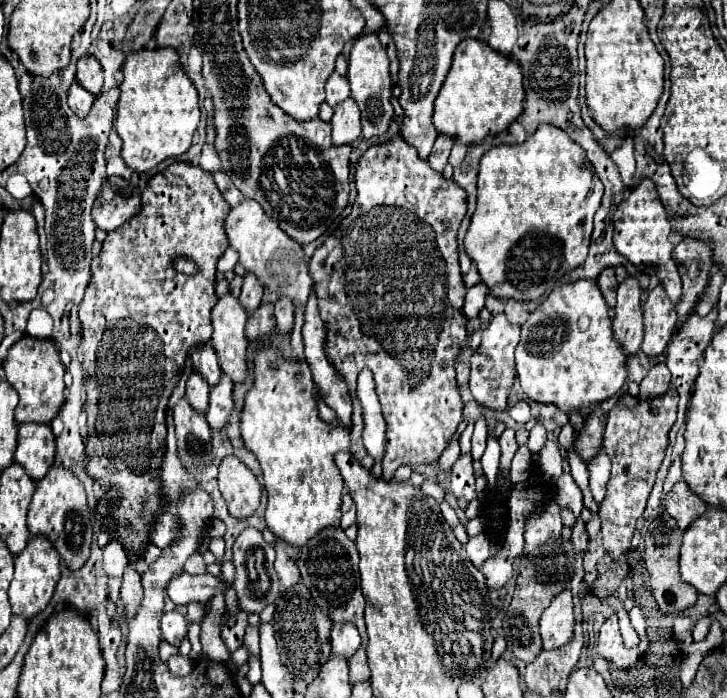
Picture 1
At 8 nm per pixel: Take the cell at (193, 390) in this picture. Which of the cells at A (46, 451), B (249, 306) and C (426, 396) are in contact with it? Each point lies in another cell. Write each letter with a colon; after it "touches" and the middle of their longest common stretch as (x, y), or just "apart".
A: apart
B: apart
C: apart

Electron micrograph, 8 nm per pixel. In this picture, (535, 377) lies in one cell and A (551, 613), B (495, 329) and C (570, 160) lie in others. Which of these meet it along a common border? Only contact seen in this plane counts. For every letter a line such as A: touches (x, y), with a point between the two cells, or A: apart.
A: apart
B: touches (513, 356)
C: touches (549, 293)

